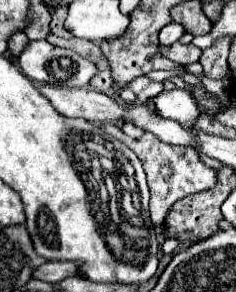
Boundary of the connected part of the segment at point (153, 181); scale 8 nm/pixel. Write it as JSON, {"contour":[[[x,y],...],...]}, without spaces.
{"contour":[[[108,122],[102,124],[100,130],[116,140],[120,140],[122,144],[126,144],[144,164],[144,172],[146,172],[146,180],[148,180],[148,188],[150,188],[150,214],[152,214],[152,224],[162,228],[166,224],[166,214],[170,212],[170,206],[174,206],[180,198],[190,196],[190,194],[198,194],[202,190],[210,190],[210,186],[216,184],[216,172],[212,168],[208,168],[204,162],[200,162],[198,152],[194,148],[188,146],[170,146],[166,142],[158,142],[158,138],[154,138],[154,134],[144,132],[142,138],[130,138],[126,136],[116,124]]]}

